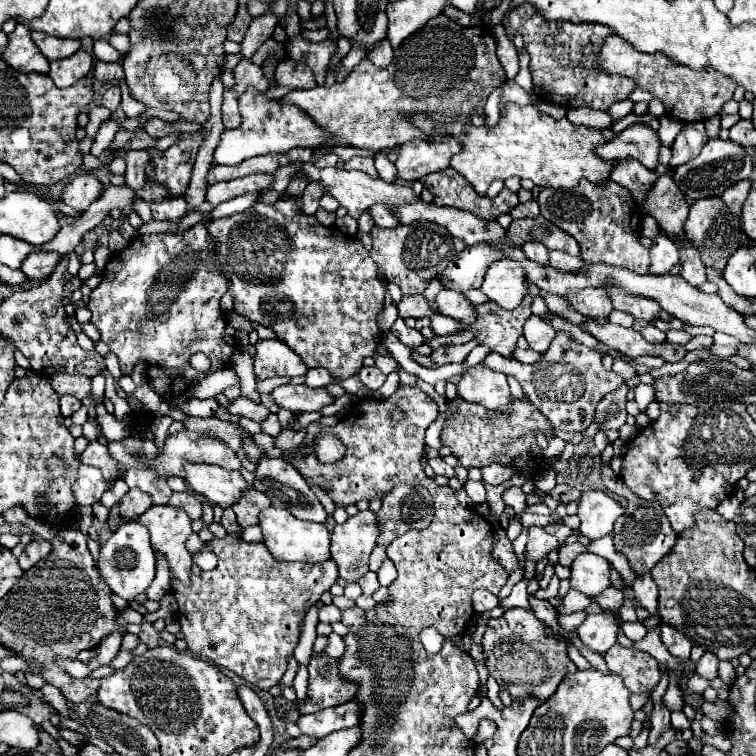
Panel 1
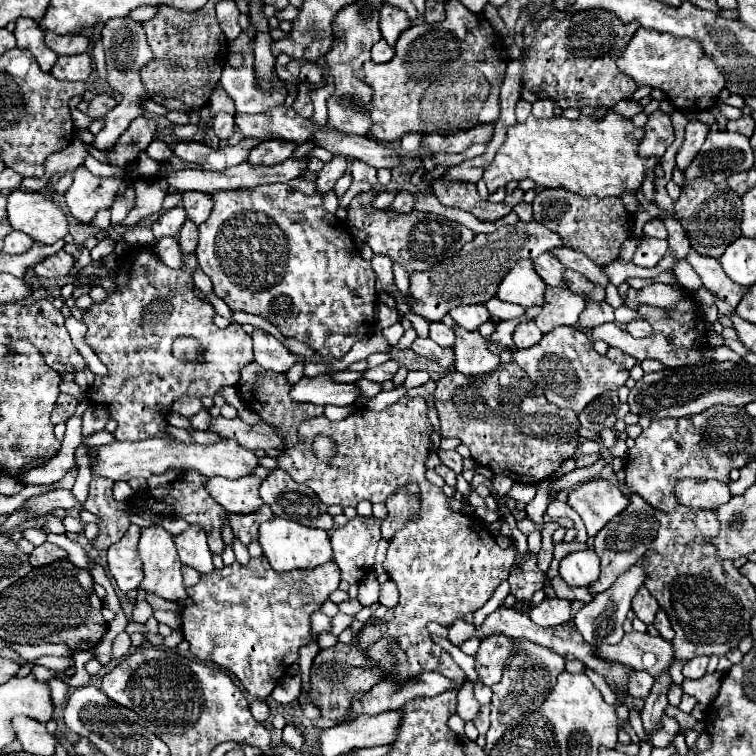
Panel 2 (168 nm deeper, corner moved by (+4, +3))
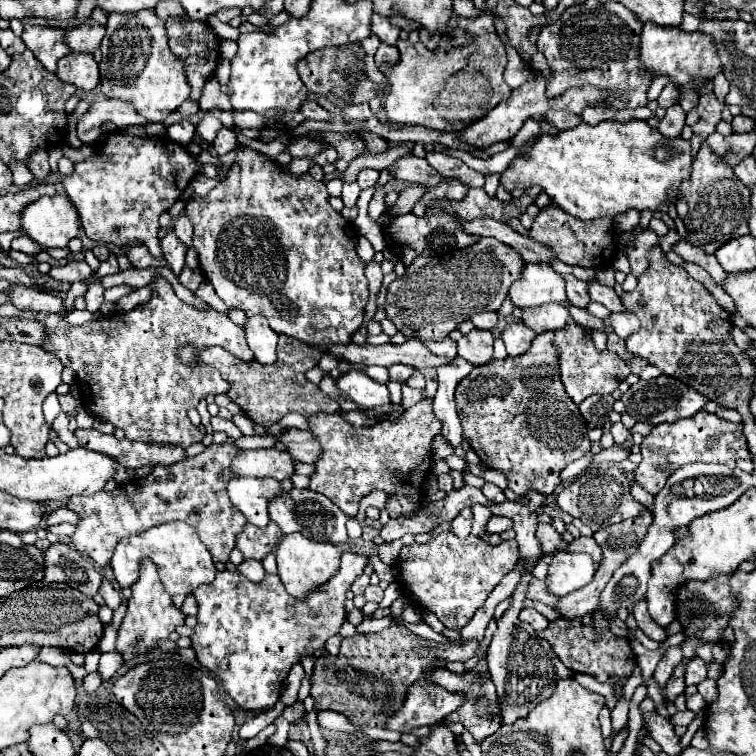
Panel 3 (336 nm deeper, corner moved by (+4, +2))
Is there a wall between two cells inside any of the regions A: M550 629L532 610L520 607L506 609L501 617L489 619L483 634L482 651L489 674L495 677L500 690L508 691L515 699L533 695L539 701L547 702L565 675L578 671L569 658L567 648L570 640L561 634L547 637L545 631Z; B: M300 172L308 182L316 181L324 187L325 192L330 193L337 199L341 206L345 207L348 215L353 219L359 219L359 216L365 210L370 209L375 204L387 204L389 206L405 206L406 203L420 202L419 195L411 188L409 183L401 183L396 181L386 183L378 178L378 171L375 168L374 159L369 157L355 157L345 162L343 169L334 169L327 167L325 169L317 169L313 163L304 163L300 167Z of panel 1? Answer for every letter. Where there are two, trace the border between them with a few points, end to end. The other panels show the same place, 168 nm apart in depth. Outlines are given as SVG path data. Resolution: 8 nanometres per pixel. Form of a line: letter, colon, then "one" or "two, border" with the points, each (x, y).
A: one
B: two, border (343, 168), (362, 170), (370, 176), (377, 178)

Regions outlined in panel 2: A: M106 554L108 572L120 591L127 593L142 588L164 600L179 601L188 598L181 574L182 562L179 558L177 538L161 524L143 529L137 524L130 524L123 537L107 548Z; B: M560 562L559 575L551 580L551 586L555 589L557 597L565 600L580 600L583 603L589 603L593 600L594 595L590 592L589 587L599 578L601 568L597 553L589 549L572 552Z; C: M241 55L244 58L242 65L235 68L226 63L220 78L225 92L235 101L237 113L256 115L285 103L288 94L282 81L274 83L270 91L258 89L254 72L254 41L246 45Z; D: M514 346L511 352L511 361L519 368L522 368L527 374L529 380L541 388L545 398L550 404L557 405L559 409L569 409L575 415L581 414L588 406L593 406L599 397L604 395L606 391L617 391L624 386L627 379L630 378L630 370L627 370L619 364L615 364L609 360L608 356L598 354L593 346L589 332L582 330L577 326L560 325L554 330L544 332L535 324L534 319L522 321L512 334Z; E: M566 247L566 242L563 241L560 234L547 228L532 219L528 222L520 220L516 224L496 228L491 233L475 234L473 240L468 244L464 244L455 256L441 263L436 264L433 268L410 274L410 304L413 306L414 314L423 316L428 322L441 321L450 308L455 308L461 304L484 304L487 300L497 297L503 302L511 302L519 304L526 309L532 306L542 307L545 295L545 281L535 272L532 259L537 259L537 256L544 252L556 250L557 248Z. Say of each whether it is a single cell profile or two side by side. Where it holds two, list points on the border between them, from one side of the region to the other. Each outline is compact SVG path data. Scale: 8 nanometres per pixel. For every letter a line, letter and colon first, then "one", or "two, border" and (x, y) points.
A: two, border (142, 529), (137, 541), (137, 551), (143, 568), (140, 587)
B: two, border (558, 576), (568, 585), (588, 587)
C: one
D: two, border (544, 334), (537, 343), (530, 347), (517, 349)
E: two, border (531, 259), (527, 257), (521, 258), (503, 276), (496, 287), (496, 295)

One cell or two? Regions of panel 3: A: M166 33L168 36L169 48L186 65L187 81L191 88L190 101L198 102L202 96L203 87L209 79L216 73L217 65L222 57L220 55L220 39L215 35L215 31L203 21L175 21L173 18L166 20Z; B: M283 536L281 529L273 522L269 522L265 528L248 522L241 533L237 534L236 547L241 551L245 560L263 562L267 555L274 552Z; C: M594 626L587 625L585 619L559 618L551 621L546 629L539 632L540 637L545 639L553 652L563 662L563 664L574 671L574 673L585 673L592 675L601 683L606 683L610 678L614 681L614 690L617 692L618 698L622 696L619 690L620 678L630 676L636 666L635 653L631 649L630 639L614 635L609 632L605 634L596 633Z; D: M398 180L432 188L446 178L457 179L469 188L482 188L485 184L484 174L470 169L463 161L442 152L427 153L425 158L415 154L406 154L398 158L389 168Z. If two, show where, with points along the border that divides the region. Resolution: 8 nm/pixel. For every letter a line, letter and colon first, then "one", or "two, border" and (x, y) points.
A: one
B: one
C: one
D: two, border (425, 157), (435, 169), (445, 178)

